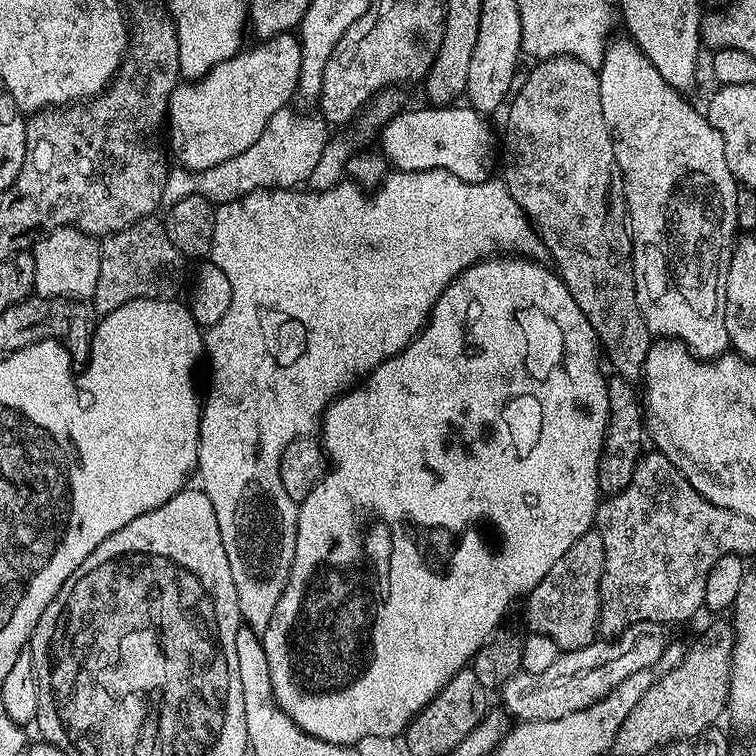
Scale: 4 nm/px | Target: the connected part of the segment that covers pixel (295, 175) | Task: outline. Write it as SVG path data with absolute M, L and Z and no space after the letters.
M290 108L278 111L250 149L216 167L208 167L200 172L189 172L179 166L171 169L167 176L167 185L163 187L163 205L169 208L186 196L200 195L213 205L222 206L226 202L240 200L258 189L296 188L307 183L310 173L321 160L330 132L326 124L312 124L308 117L292 111Z

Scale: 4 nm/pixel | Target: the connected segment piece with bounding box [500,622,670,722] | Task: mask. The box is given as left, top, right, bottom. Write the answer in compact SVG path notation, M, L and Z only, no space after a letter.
M654 622L634 623L613 640L595 640L580 650L563 652L540 674L519 671L500 689L503 709L517 721L553 721L600 701L621 682L658 664L670 643L669 627Z

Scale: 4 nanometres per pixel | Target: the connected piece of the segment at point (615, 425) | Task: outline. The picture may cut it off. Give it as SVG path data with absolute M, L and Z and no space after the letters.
M615 374L607 377L610 410L608 411L608 429L604 435L604 449L598 462L598 486L605 497L616 496L634 478L636 463L639 462L646 445L646 421L641 397L634 389L633 381L625 380Z

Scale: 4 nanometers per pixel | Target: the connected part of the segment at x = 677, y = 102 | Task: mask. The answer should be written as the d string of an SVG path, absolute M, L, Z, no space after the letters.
M613 39L605 50L605 58L598 75L600 78L600 97L602 98L602 118L606 118L606 126L612 135L614 146L614 158L620 167L620 177L624 183L624 201L628 207L628 222L632 233L632 269L634 270L634 282L638 294L638 310L642 310L642 318L646 318L648 331L656 338L669 340L681 340L694 355L702 360L715 360L716 357L725 355L729 351L729 342L726 332L726 280L730 271L731 254L734 241L738 236L736 222L736 190L738 182L732 176L730 166L726 166L726 150L722 146L722 134L714 130L714 126L708 121L707 115L700 112L690 104L683 93L670 86L650 58L631 39Z

